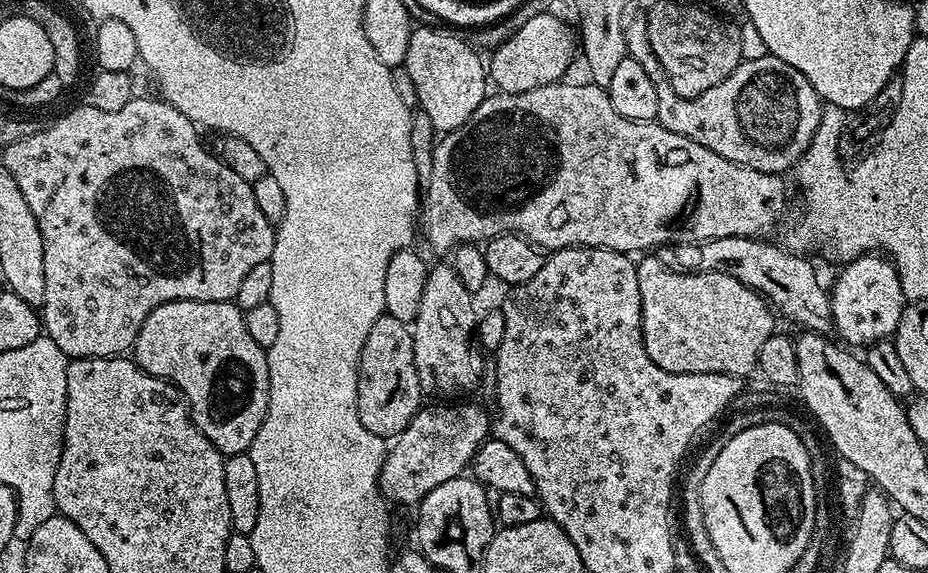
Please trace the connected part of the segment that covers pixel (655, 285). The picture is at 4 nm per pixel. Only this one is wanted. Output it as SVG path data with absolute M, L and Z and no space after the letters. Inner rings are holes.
M645 255L637 263L636 273L638 274L638 290L642 298L642 342L646 346L646 354L650 354L650 358L658 366L662 366L662 370L667 372L701 372L702 374L726 374L727 376L747 377L747 372L755 373L757 371L756 363L758 362L758 350L762 350L762 345L766 342L766 338L770 338L774 331L772 325L773 309L767 300L760 293L755 292L752 288L747 288L742 282L738 282L738 278L730 278L726 274L674 274L667 266L661 262L659 255Z

